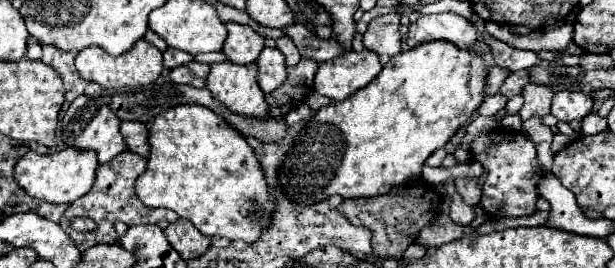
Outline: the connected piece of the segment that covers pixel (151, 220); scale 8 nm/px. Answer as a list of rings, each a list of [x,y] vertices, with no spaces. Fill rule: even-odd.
[[[125,150],[119,156],[115,156],[115,160],[101,164],[97,168],[97,178],[95,178],[93,188],[85,196],[81,196],[69,204],[69,208],[63,214],[63,220],[59,224],[75,240],[75,244],[81,248],[81,252],[89,250],[91,246],[97,246],[97,244],[113,244],[115,242],[115,222],[125,222],[127,226],[139,226],[139,224],[159,224],[161,220],[175,222],[179,218],[175,212],[167,210],[167,208],[149,208],[137,198],[133,186],[135,186],[135,180],[141,176],[141,172],[145,172],[145,166],[147,166],[147,158],[135,156],[135,152]],[[75,218],[95,220],[95,224],[97,224],[95,232],[85,232],[85,234],[75,232],[75,228],[71,228],[71,220],[75,220]]]

